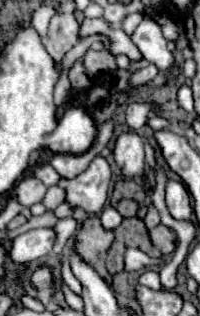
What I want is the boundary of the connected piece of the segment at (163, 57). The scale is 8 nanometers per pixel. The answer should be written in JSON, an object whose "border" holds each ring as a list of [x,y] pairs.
{"border":[[[143,19],[131,35],[131,39],[139,47],[141,55],[159,69],[159,73],[173,75],[173,67],[177,65],[177,61],[173,53],[167,49],[167,39],[163,37],[161,27],[155,21]]]}

